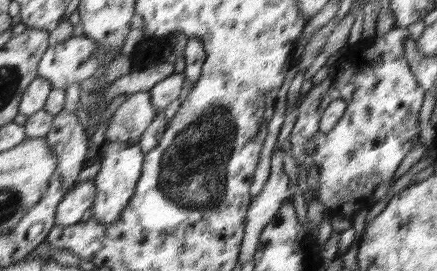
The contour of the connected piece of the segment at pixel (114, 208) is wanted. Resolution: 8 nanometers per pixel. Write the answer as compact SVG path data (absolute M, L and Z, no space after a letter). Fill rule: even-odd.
M109 142L101 150L100 157L102 168L96 176L97 200L93 208L97 222L101 224L115 224L123 216L125 208L133 200L133 192L141 178L143 170L143 151L139 149L139 144L131 145L130 142Z

